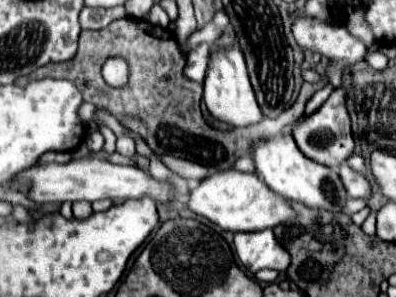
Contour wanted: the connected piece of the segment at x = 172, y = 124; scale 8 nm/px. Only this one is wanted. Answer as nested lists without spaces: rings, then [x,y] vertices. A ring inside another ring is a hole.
[[[123,17],[101,31],[81,31],[77,55],[69,59],[69,63],[45,65],[33,75],[17,79],[17,85],[27,85],[33,79],[45,77],[71,79],[87,103],[107,109],[125,129],[137,131],[153,149],[153,153],[189,159],[207,167],[209,171],[225,171],[229,165],[235,165],[239,155],[251,153],[255,141],[279,135],[285,123],[293,123],[299,115],[303,115],[305,103],[311,99],[311,95],[329,83],[327,77],[323,77],[319,83],[303,83],[297,101],[277,119],[261,119],[245,129],[221,131],[205,123],[199,109],[203,85],[189,81],[183,75],[183,67],[185,57],[169,29],[151,25],[149,21]],[[109,57],[121,57],[131,67],[131,81],[123,87],[107,85],[101,75],[101,67]]]

